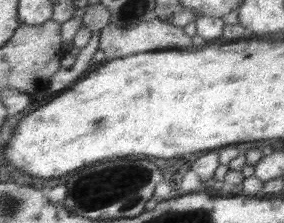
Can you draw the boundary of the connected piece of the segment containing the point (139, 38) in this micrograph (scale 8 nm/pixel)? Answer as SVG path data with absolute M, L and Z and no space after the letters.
M156 17L126 29L110 23L103 29L100 49L105 52L106 61L110 61L146 52L192 47L192 36L186 33L185 27Z

